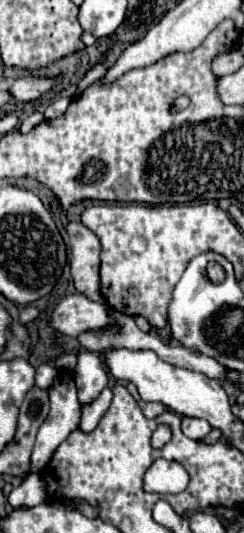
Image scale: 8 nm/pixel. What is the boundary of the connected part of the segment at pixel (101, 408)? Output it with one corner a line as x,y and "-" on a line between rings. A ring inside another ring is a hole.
107,387
107,389
101,391
101,395
99,395
99,399
95,399
95,403
91,403
91,405
87,405
87,407
81,409
83,415
81,415
81,427
79,429
83,433
95,431
97,425
99,425
99,421
107,413
111,401
113,401
113,391
111,391
111,387

